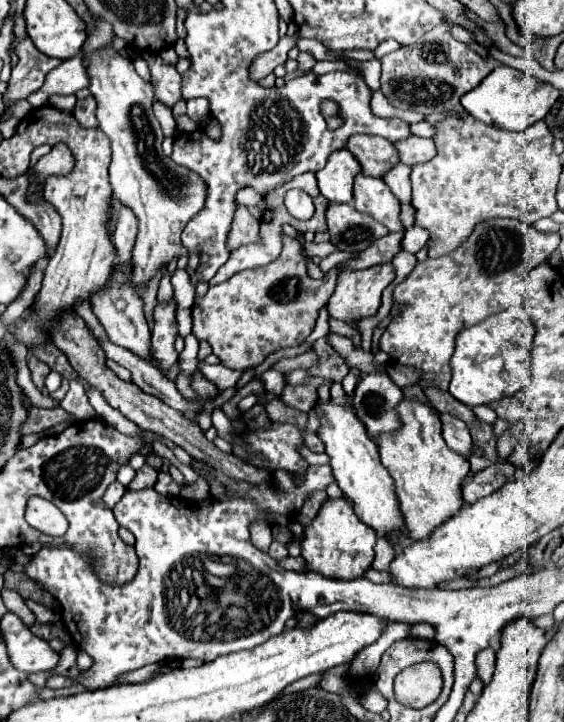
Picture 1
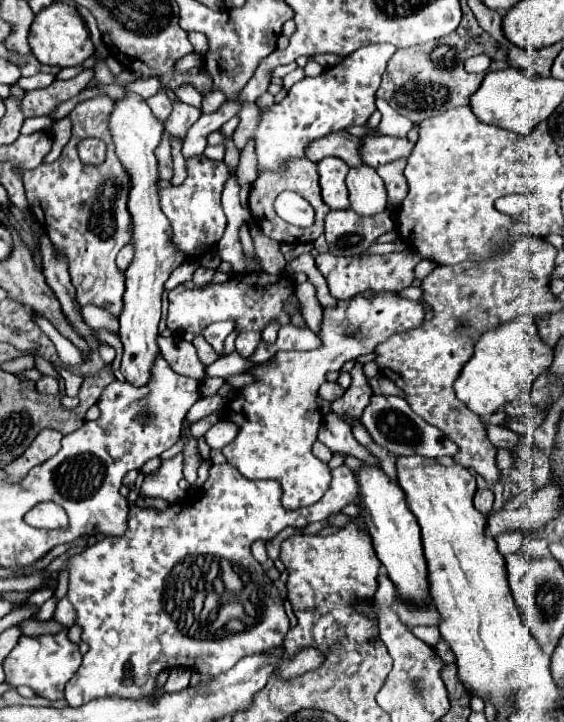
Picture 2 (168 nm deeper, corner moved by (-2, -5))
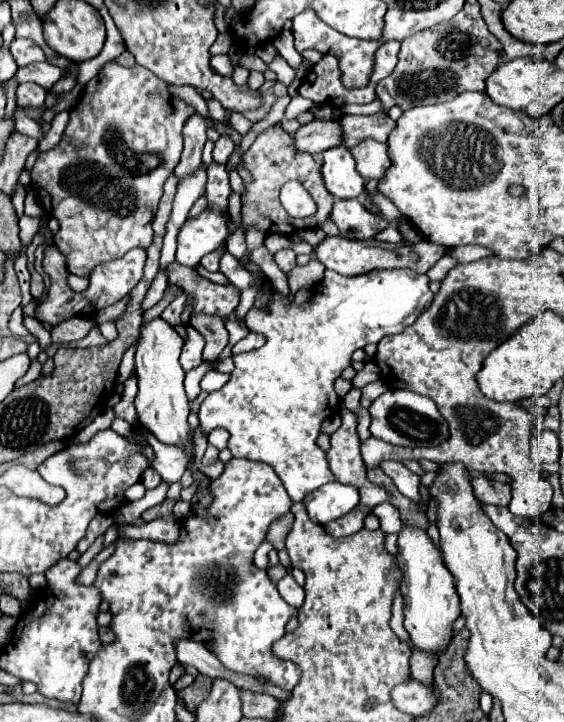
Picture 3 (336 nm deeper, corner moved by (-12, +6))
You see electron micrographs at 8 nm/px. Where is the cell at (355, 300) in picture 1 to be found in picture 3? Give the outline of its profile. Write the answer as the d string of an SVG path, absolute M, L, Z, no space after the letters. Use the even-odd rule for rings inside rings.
M328 236L314 248L314 254L326 268L342 276L358 276L358 274L366 274L378 268L410 268L414 272L426 272L446 254L446 248L432 244L428 240L422 240L418 244L408 244L402 241L399 245L399 243L376 242L374 238L372 240L348 240L344 236Z

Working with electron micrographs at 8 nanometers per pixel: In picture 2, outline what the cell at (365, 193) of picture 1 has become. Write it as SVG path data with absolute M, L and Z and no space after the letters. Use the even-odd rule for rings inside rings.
M368 165L352 167L346 185L350 191L350 207L358 215L376 215L386 209L386 189L376 169Z

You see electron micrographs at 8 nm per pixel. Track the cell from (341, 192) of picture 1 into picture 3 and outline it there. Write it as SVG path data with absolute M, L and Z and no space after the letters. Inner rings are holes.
M334 146L334 148L326 150L324 152L324 164L320 168L320 174L322 174L322 180L324 180L326 190L336 200L342 200L342 198L358 198L364 192L364 178L356 172L356 162L352 160L352 154L350 154L348 148Z

